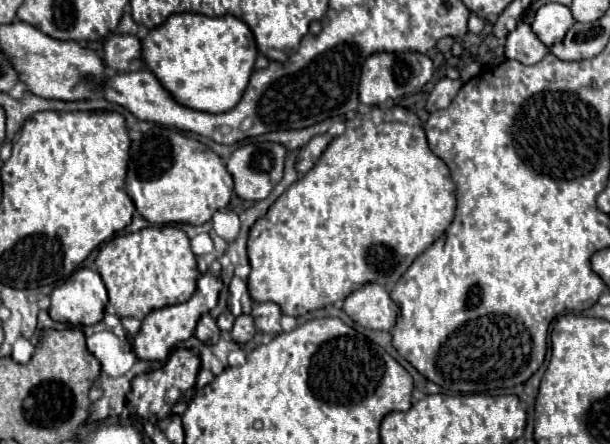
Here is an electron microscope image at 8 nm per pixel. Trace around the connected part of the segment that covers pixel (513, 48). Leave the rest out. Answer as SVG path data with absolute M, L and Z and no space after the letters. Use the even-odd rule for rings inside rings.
M523 21L517 25L515 31L507 35L507 43L505 43L507 59L515 59L525 65L533 65L533 63L539 63L547 53L549 53L547 45L543 45L539 37L533 33L531 25Z

